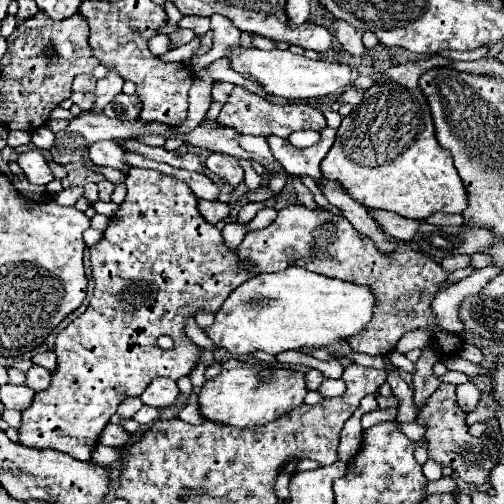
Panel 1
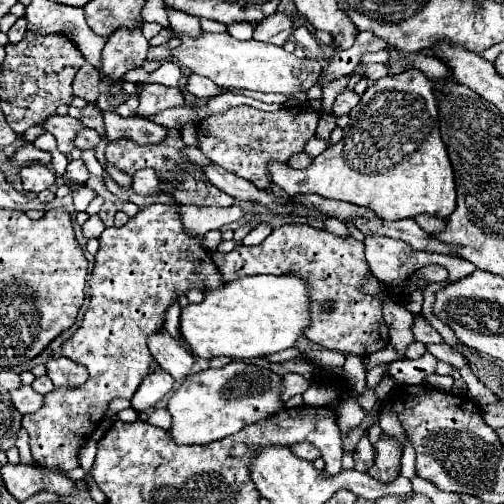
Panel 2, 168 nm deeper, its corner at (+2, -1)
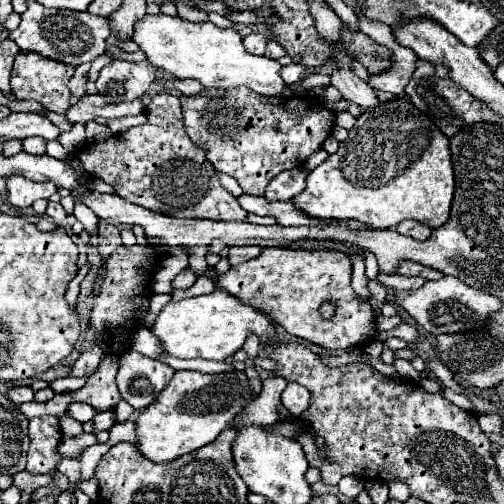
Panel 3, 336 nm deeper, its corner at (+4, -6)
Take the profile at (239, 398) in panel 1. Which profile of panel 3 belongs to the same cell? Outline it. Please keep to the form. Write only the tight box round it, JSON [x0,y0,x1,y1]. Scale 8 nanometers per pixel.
[137,370,253,462]

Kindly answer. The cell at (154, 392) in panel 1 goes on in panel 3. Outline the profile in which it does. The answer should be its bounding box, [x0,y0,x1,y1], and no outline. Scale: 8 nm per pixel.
[117,350,175,410]

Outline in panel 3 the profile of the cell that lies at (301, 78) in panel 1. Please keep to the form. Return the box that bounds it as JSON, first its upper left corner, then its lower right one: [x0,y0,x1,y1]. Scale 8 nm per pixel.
[133,14,283,96]

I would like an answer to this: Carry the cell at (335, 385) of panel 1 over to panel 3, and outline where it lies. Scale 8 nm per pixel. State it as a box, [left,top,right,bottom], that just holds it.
[283,384,309,416]

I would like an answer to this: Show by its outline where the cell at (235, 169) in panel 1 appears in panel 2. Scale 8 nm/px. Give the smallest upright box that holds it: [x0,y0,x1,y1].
[197,105,319,189]

